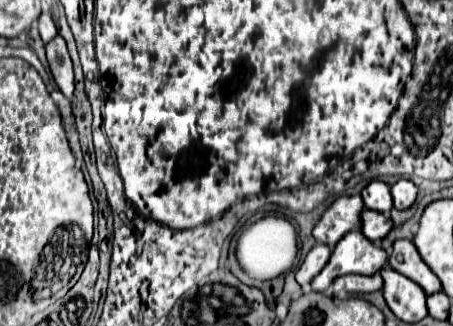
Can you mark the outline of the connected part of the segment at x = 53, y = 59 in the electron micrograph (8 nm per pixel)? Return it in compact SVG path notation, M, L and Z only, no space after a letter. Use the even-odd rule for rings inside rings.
M55 36L45 48L47 48L47 62L55 78L55 84L59 86L63 96L71 100L75 90L75 78L73 78L75 74L73 74L73 62L69 58L65 40L61 36Z

